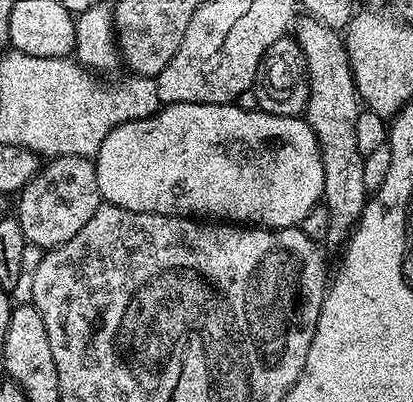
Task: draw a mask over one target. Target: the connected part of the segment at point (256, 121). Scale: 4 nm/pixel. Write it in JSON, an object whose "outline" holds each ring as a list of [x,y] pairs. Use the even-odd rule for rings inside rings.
{"outline":[[[167,103],[146,119],[128,120],[111,129],[94,159],[96,181],[100,185],[103,200],[109,206],[128,209],[136,213],[160,213],[161,215],[185,215],[205,217],[210,221],[225,221],[235,225],[261,225],[267,229],[298,227],[314,211],[314,206],[324,199],[324,161],[316,133],[306,124],[305,118],[274,116],[259,109],[245,111],[234,103]]]}

